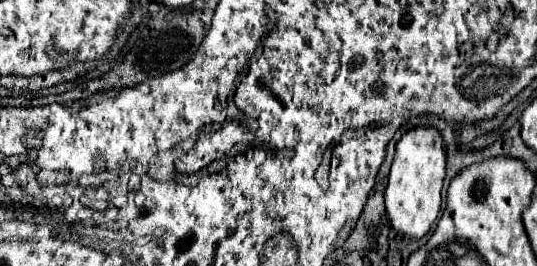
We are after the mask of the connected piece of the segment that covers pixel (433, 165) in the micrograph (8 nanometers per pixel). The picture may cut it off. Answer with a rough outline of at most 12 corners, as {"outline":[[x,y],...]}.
{"outline":[[436,127],[396,143],[384,193],[392,227],[422,239],[440,215]]}

